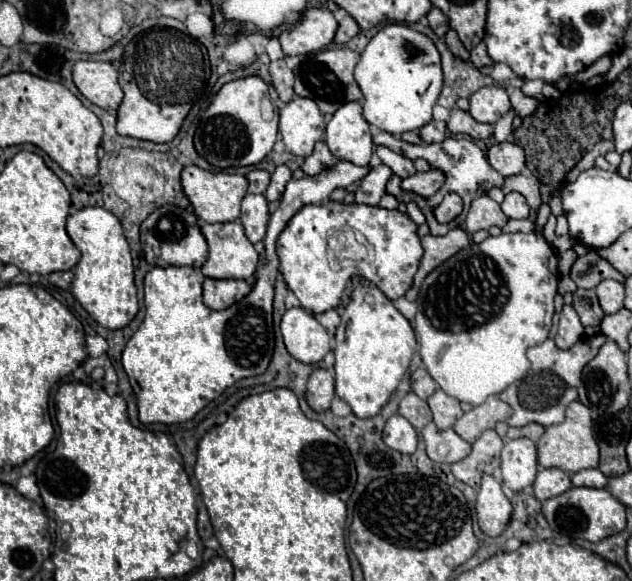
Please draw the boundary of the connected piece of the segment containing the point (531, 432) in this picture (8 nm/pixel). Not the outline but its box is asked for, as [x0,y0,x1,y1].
[519,424,545,442]

